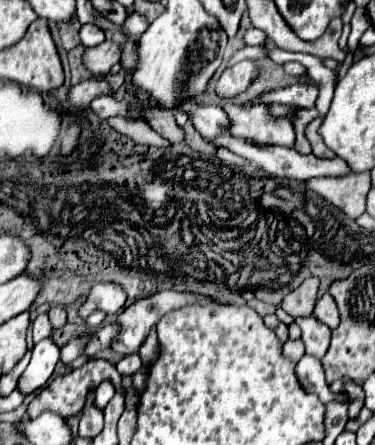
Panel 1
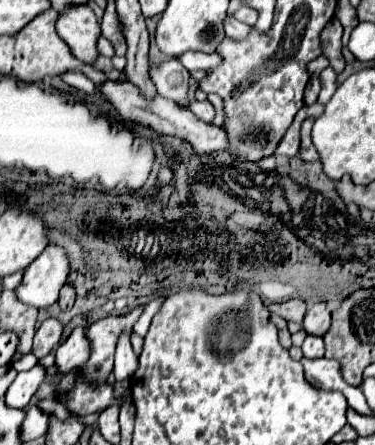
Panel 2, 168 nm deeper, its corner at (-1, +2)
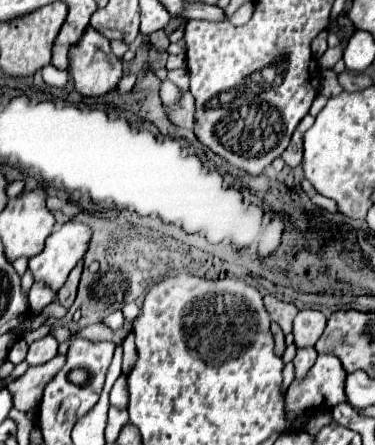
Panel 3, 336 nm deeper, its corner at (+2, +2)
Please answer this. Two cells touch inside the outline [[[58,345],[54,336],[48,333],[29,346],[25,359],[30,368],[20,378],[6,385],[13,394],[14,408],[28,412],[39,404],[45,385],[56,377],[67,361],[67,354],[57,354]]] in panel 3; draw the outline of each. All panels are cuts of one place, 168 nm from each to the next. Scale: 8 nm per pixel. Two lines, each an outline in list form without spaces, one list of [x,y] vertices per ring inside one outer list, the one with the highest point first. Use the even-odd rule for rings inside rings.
[[[48,333],[41,339],[36,339],[29,346],[28,355],[25,358],[30,366],[38,366],[47,363],[58,353],[58,341]]]
[[[57,354],[47,363],[30,368],[20,378],[6,385],[13,394],[14,408],[28,412],[39,404],[43,397],[45,385],[52,381],[58,371],[64,367],[66,355]]]

